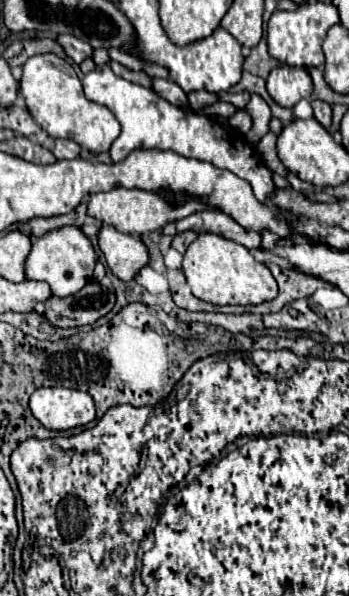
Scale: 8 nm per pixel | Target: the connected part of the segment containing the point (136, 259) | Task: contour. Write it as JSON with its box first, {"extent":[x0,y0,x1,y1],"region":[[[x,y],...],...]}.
{"extent":[98,225,148,281],"region":[[[102,225],[98,233],[98,247],[104,253],[110,271],[122,281],[134,279],[140,267],[148,263],[148,249],[142,239],[120,233],[110,225]]]}

